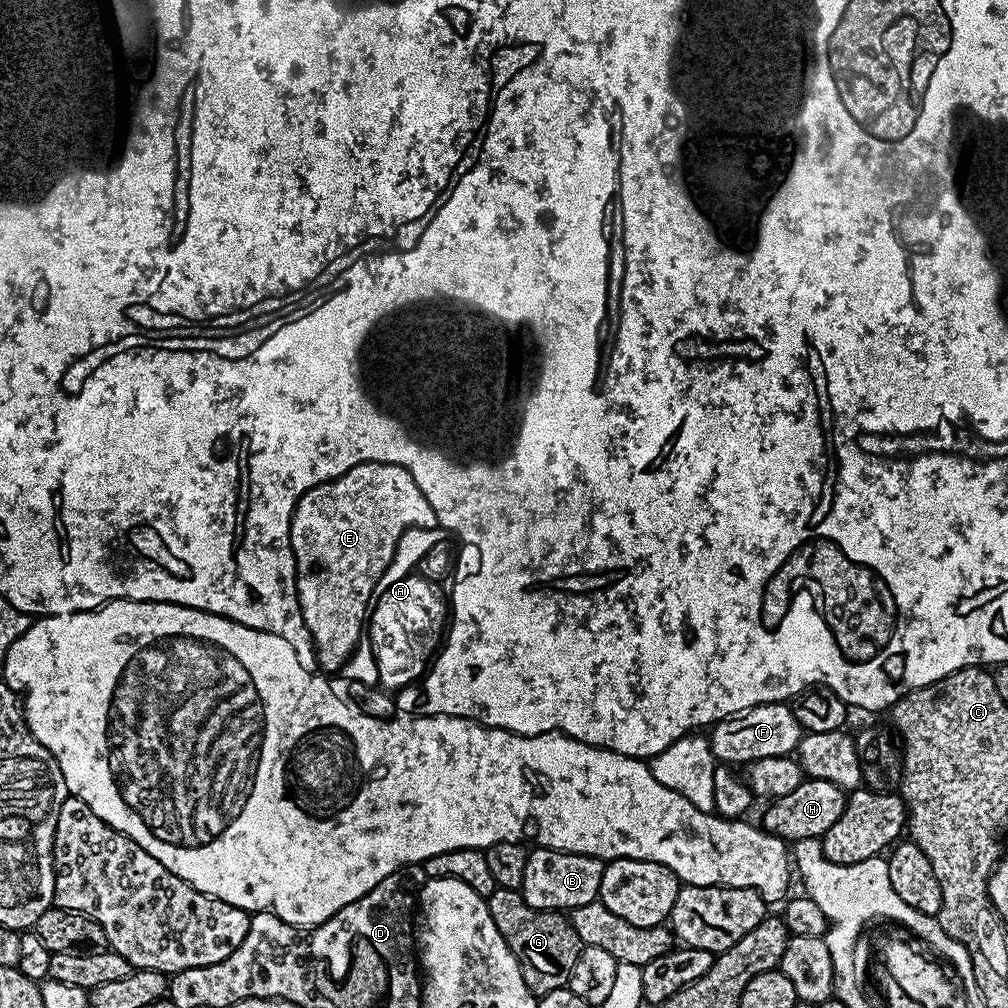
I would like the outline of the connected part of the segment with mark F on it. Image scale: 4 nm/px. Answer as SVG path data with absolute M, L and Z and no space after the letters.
M781 702L759 704L736 716L727 716L724 720L716 721L711 725L708 741L719 763L747 766L753 760L793 755L797 751L801 737L802 729L798 718L794 718L787 703Z

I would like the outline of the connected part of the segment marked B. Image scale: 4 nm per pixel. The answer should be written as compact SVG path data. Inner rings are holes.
M536 846L529 851L528 861L526 862L526 878L522 878L522 886L519 891L522 893L524 901L532 908L571 910L578 906L586 906L599 897L604 866L605 861L593 856L580 856L577 852L559 852L553 848Z

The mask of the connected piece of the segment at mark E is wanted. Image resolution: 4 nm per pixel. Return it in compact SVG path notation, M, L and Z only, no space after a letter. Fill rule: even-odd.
M389 462L386 464L366 464L356 470L352 470L346 478L342 478L338 485L340 492L324 492L328 490L313 490L310 494L301 492L294 500L294 544L298 554L298 574L300 580L300 596L306 620L310 624L308 634L308 647L314 657L316 668L321 673L336 672L345 667L346 655L344 648L355 649L357 645L354 638L361 638L361 633L351 627L352 619L364 618L364 610L368 610L368 596L374 596L374 586L380 578L380 574L390 572L390 562L396 560L398 550L394 552L394 534L404 538L404 542L410 544L412 556L416 556L426 546L436 546L436 550L442 550L448 554L446 558L446 596L450 596L450 602L446 602L446 620L448 624L456 621L456 588L460 584L468 584L472 576L480 576L480 568L484 568L484 552L480 552L480 544L472 544L468 536L460 536L457 528L451 528L450 522L442 519L442 513L436 512L432 504L422 494L419 483L412 476L412 468L409 464Z

